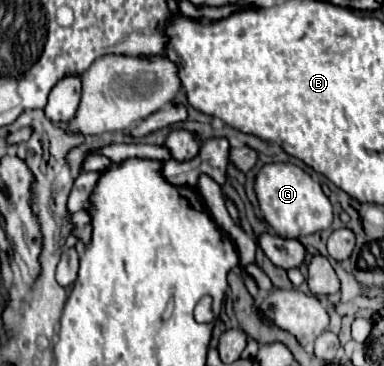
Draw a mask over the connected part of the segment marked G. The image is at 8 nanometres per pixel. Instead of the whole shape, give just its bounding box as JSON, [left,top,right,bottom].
[255,163,333,237]

